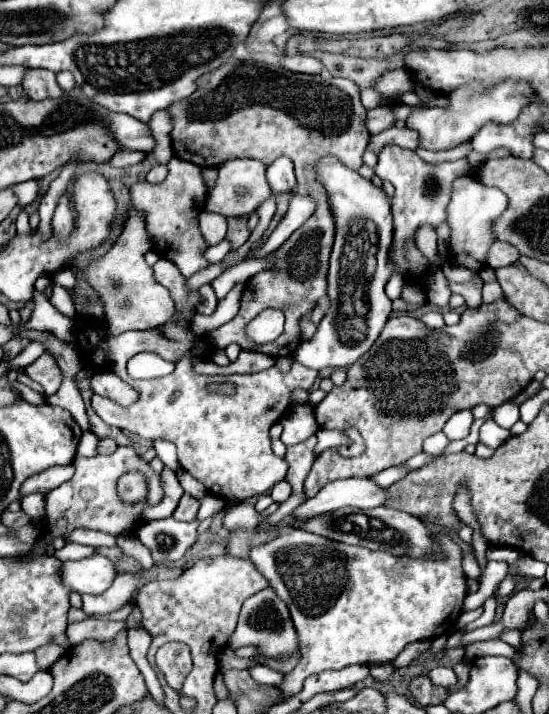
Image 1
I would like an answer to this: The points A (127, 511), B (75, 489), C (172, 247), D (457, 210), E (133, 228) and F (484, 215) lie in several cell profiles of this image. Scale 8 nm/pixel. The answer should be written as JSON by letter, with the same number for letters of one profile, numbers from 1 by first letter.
{"A":1,"B":1,"C":2,"D":3,"E":4,"F":3}

